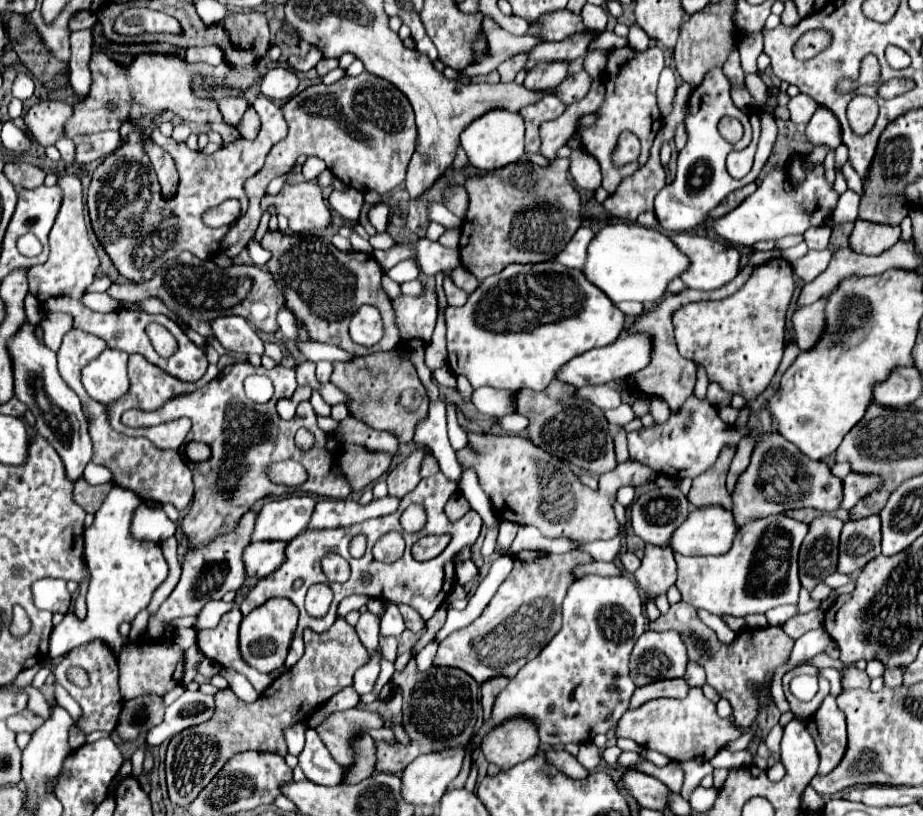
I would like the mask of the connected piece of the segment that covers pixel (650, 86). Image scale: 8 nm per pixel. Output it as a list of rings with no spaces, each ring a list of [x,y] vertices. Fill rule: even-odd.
[[[629,47],[609,51],[609,63],[607,63],[605,73],[603,73],[603,83],[607,87],[607,95],[605,95],[603,105],[599,107],[599,119],[593,127],[577,131],[585,151],[599,161],[601,173],[603,173],[603,189],[609,195],[617,191],[619,183],[625,177],[631,177],[641,165],[645,165],[645,161],[649,157],[649,149],[653,145],[653,139],[663,125],[661,113],[657,109],[657,81],[659,81],[659,75],[661,75],[663,67],[665,67],[663,51],[659,47],[647,49],[643,53],[633,51]],[[621,131],[631,131],[639,137],[641,157],[639,157],[639,161],[629,163],[625,167],[615,167],[611,163],[611,151],[613,151]]]

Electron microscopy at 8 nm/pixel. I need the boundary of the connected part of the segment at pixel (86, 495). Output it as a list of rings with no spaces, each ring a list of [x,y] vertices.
[[[85,479],[77,481],[75,489],[73,489],[73,499],[87,511],[87,513],[97,513],[99,507],[103,505],[103,501],[107,499],[109,491],[111,491],[111,483],[103,483],[97,487],[91,487],[85,483]]]

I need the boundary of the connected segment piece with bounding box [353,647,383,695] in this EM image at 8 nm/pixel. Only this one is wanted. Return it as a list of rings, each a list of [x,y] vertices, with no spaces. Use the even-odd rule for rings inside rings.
[[[377,647],[369,655],[369,661],[357,669],[357,673],[353,677],[353,687],[357,689],[359,695],[371,693],[375,689],[375,683],[379,679],[379,671],[381,671],[381,659],[383,659],[383,653],[381,653],[381,647]]]

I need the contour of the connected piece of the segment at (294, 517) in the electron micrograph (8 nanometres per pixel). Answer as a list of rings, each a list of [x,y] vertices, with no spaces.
[[[291,495],[265,503],[257,517],[253,541],[291,541],[307,529],[315,505],[311,495]]]

